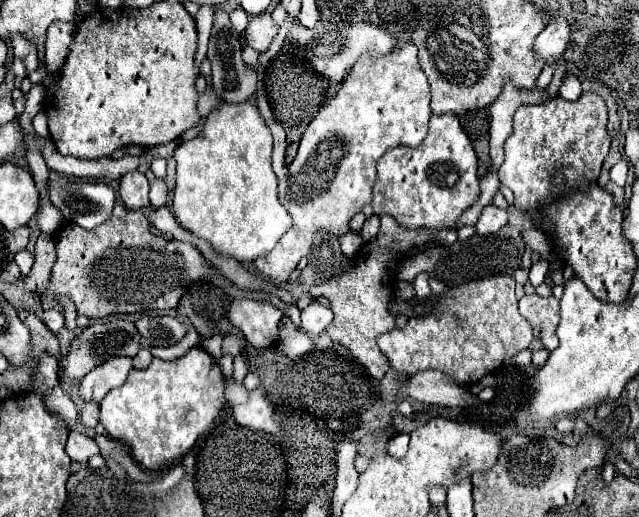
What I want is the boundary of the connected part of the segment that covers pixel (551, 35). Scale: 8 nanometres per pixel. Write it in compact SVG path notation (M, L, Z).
M563 17L553 19L535 41L535 51L539 55L539 61L543 65L557 61L569 43L569 35L571 35L569 21L565 21Z

